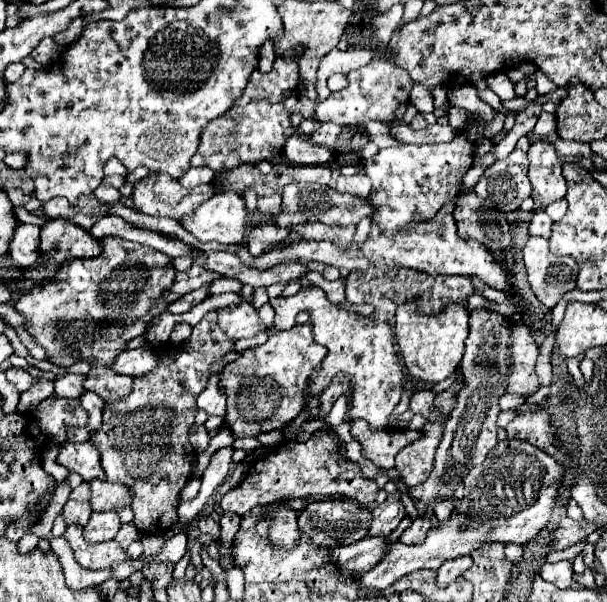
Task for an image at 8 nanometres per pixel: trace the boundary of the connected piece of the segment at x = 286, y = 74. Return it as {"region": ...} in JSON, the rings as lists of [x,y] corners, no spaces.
{"region":[[[305,47],[295,49],[295,59],[283,59],[275,55],[273,69],[269,73],[253,71],[253,79],[247,83],[237,105],[247,105],[253,99],[267,99],[271,103],[279,103],[287,93],[297,91],[299,85],[299,57]]]}

